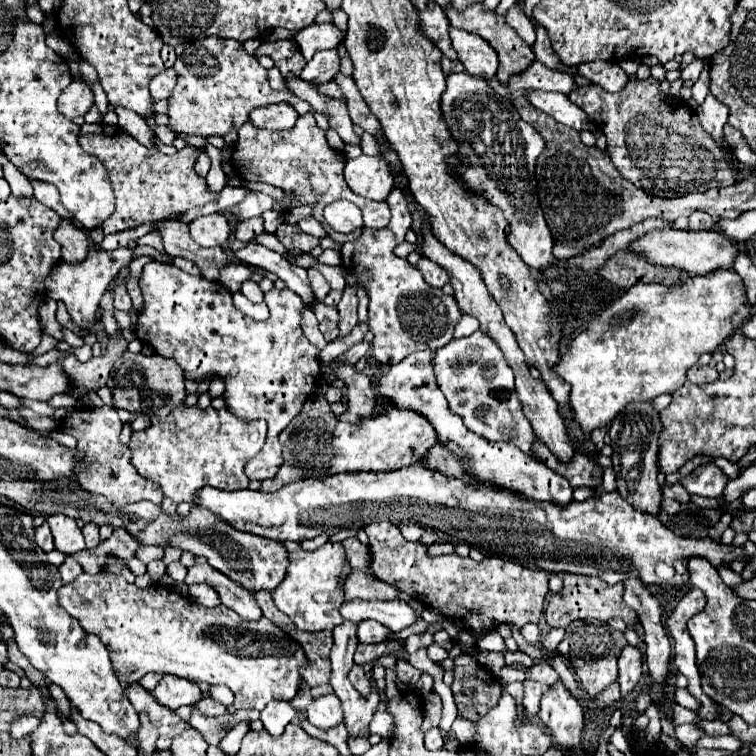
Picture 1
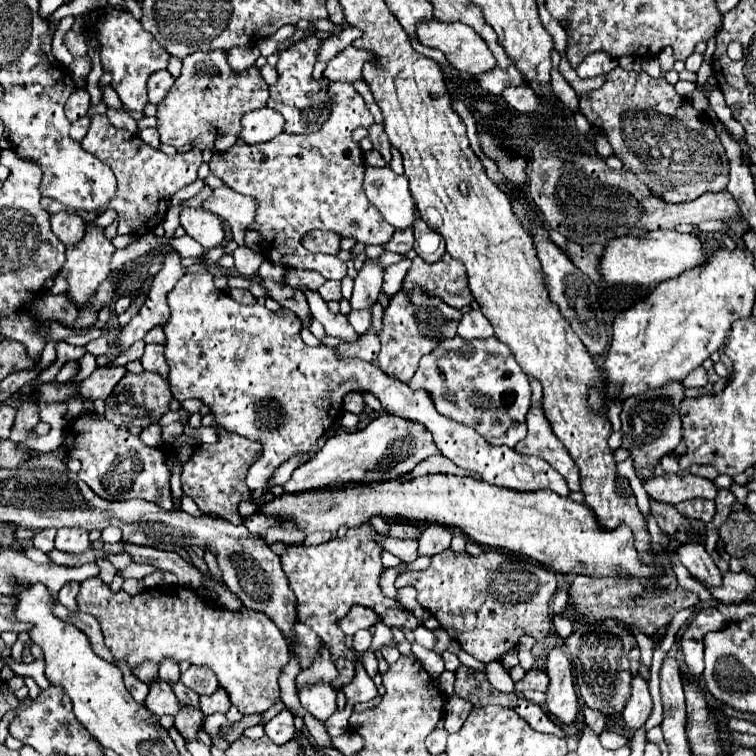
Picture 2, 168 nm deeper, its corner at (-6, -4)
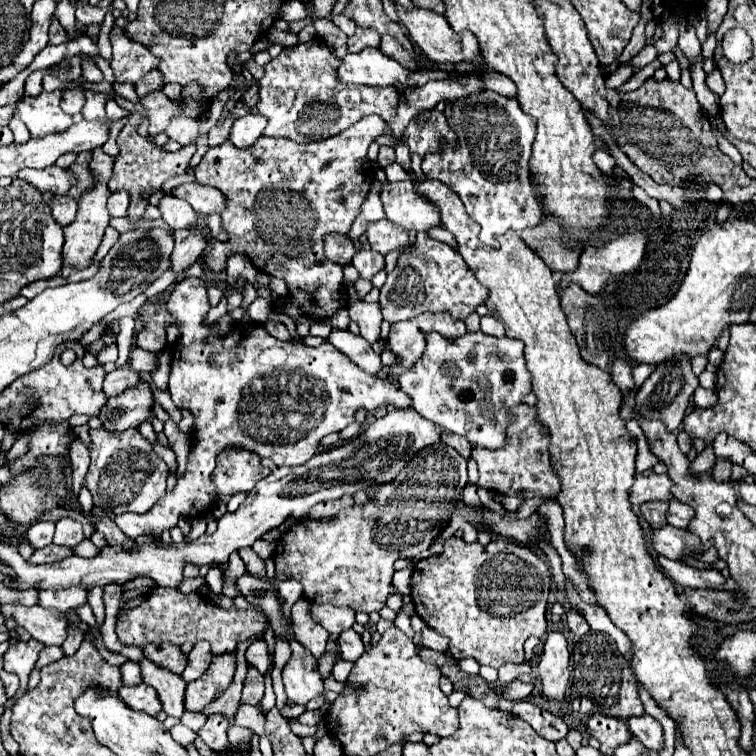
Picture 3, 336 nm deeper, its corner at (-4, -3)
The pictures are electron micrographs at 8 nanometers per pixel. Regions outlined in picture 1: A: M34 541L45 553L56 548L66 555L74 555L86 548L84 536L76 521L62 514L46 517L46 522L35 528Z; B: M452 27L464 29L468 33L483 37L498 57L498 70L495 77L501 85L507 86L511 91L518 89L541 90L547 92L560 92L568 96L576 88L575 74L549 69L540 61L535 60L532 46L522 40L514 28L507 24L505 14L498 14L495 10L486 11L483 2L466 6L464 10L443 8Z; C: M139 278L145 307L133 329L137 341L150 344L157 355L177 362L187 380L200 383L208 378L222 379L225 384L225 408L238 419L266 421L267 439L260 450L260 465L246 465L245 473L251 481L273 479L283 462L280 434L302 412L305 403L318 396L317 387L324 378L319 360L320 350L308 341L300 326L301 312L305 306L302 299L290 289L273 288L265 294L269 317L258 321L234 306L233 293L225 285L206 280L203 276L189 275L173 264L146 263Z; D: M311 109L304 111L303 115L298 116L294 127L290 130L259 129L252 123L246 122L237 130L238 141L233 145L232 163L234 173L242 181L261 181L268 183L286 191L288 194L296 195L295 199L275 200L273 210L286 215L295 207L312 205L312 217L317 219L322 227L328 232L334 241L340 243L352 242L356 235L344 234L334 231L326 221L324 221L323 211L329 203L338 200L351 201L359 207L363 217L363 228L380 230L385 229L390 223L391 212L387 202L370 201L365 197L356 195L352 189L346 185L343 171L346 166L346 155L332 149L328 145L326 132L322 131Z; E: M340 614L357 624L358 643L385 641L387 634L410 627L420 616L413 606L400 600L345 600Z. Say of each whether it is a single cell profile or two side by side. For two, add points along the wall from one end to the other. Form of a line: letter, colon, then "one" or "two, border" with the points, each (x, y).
A: two, border (46, 522), (49, 526), (54, 548)
B: two, border (535, 60), (523, 71), (512, 75), (507, 80), (507, 85)
C: one
D: one
E: two, border (356, 623), (360, 620), (372, 619), (383, 624), (391, 631)

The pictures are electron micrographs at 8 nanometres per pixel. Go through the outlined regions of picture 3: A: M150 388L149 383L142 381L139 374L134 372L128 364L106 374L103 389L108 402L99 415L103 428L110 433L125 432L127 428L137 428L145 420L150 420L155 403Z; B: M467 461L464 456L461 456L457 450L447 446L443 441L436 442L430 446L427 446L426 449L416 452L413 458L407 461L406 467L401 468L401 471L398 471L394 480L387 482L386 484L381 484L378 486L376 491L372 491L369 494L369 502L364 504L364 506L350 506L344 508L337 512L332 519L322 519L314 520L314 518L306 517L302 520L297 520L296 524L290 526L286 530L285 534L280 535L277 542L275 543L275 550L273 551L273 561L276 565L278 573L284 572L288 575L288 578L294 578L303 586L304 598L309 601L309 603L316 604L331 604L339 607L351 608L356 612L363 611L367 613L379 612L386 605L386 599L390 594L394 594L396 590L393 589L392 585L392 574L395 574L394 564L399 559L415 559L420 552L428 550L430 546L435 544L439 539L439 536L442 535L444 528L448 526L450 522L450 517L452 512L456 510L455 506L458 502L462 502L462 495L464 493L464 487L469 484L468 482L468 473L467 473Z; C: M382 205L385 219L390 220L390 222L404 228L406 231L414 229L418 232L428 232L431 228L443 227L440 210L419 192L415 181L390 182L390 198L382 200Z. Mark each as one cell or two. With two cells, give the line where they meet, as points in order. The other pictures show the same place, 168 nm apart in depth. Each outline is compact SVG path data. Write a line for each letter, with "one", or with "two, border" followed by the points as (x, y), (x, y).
A: two, border (141, 380), (135, 387), (108, 398)
B: one
C: one

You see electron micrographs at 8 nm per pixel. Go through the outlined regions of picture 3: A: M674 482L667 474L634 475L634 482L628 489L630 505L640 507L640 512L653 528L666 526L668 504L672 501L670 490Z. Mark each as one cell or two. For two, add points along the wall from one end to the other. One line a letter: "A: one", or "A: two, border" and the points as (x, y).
A: two, border (667, 504), (663, 500), (648, 500), (638, 505)

